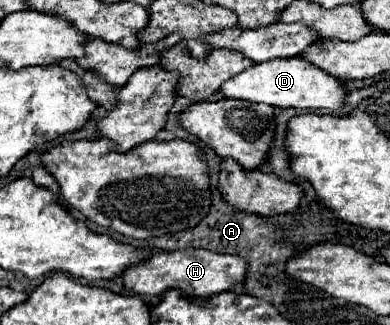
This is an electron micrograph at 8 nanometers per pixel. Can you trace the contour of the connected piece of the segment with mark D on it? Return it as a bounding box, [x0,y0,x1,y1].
[220,58,346,110]

